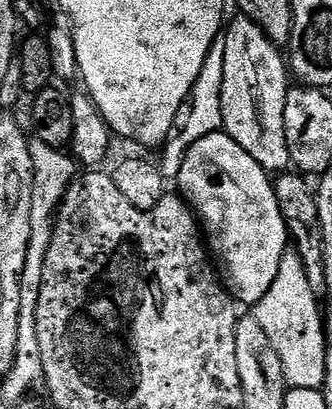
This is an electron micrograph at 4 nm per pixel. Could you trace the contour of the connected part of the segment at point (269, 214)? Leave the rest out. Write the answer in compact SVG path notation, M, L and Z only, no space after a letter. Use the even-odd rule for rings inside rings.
M223 131L210 135L188 149L175 180L175 184L180 185L179 196L202 226L207 248L216 252L216 257L228 276L227 292L239 304L241 301L248 307L255 307L266 295L266 291L270 291L270 286L278 275L278 263L282 263L282 255L290 248L288 229L285 227L284 217L280 214L278 193L275 188L272 190L268 181L271 181L269 174L265 173L258 163L254 163L254 159L250 159L250 155L238 148Z

